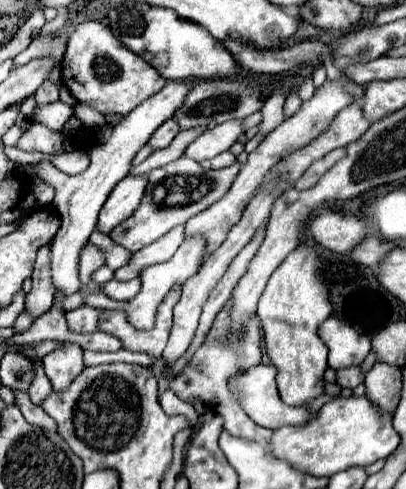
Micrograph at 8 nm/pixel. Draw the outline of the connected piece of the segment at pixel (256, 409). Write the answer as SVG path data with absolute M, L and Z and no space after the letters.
M258 364L258 366L252 366L248 370L244 370L242 374L234 376L228 380L228 388L230 392L238 398L242 410L260 426L264 428L282 428L282 426L298 426L298 424L306 424L312 414L306 410L306 406L284 406L280 402L280 396L278 396L278 388L276 388L276 382L274 382L274 376L276 376L276 368L274 366L266 366L266 364Z

